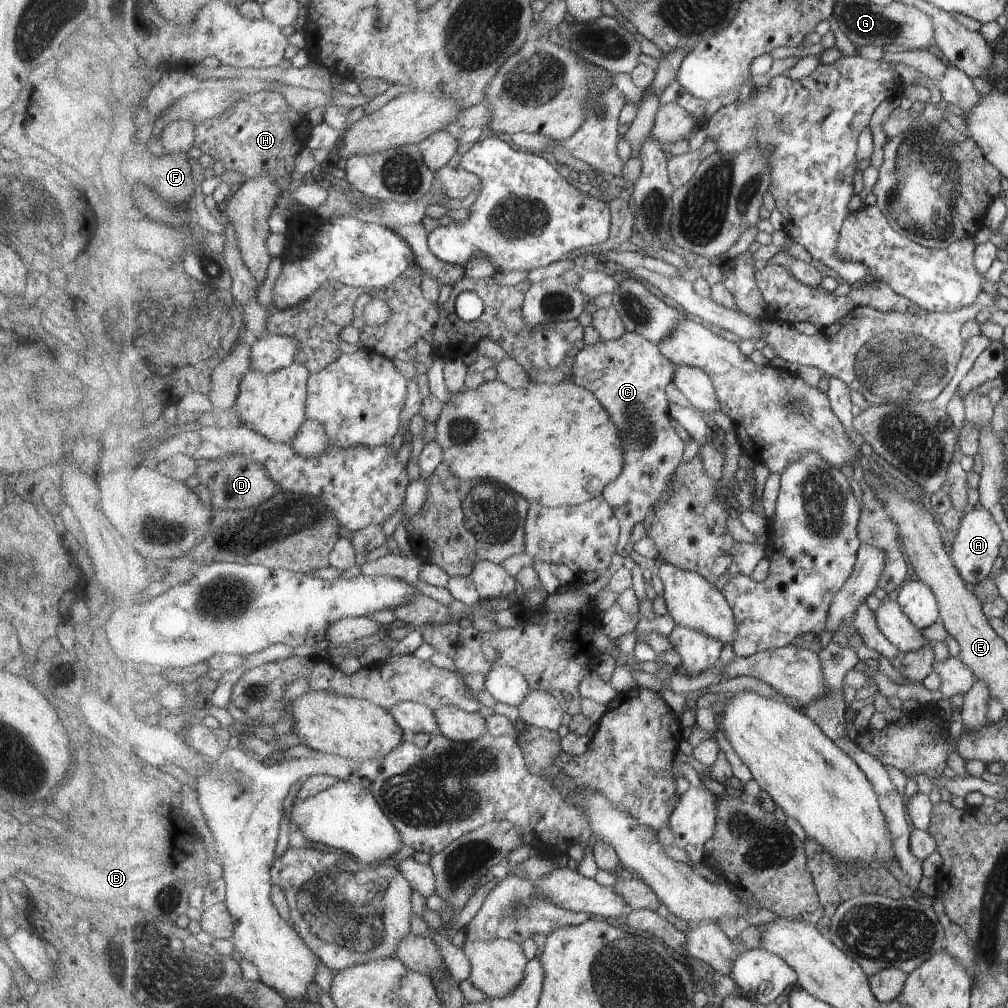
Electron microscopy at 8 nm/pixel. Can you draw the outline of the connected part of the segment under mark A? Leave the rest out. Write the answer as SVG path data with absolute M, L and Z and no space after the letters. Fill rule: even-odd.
M982 506L970 508L965 514L959 529L954 533L952 544L952 562L956 564L957 571L969 586L983 582L993 572L993 564L997 562L999 550L1004 540L1004 532L989 510Z

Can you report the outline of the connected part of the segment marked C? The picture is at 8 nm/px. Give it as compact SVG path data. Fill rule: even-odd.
M627 332L618 340L584 345L574 354L576 364L572 382L597 396L612 416L612 422L620 428L620 434L624 435L624 470L602 494L615 508L620 520L618 553L621 554L629 551L631 529L635 524L643 523L661 496L671 490L677 470L683 463L686 440L683 432L671 421L672 403L667 394L676 365L662 354L659 345L635 332Z

